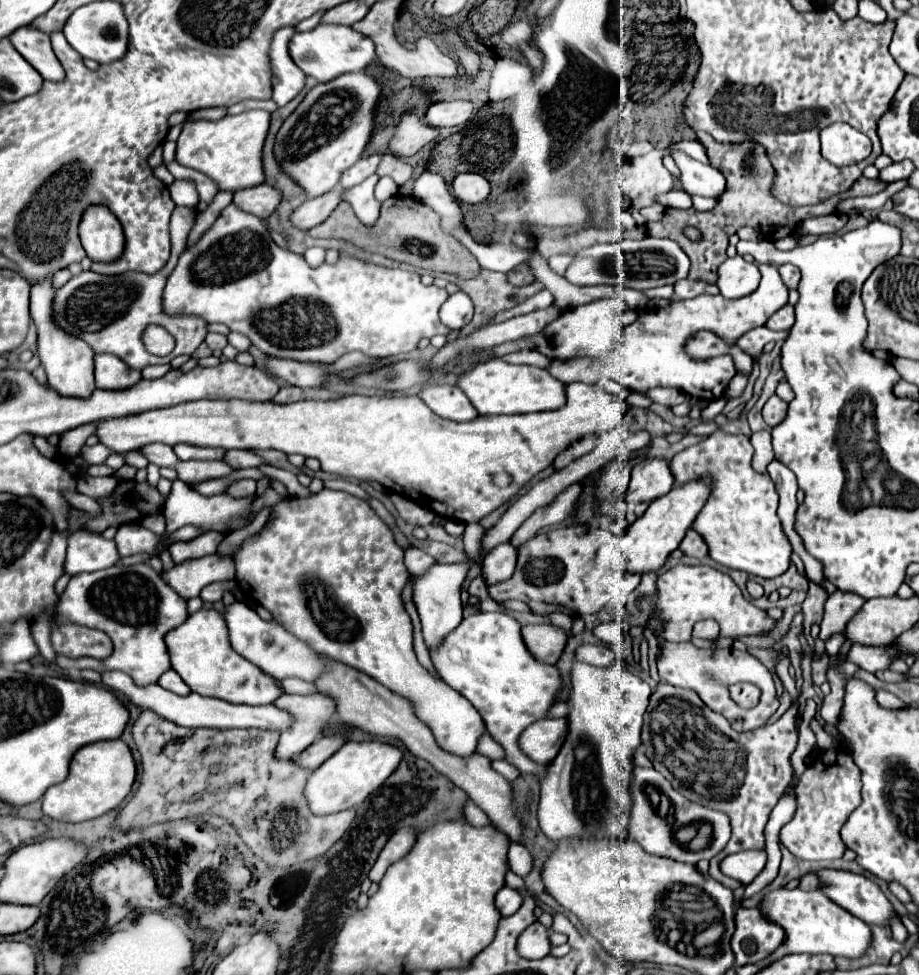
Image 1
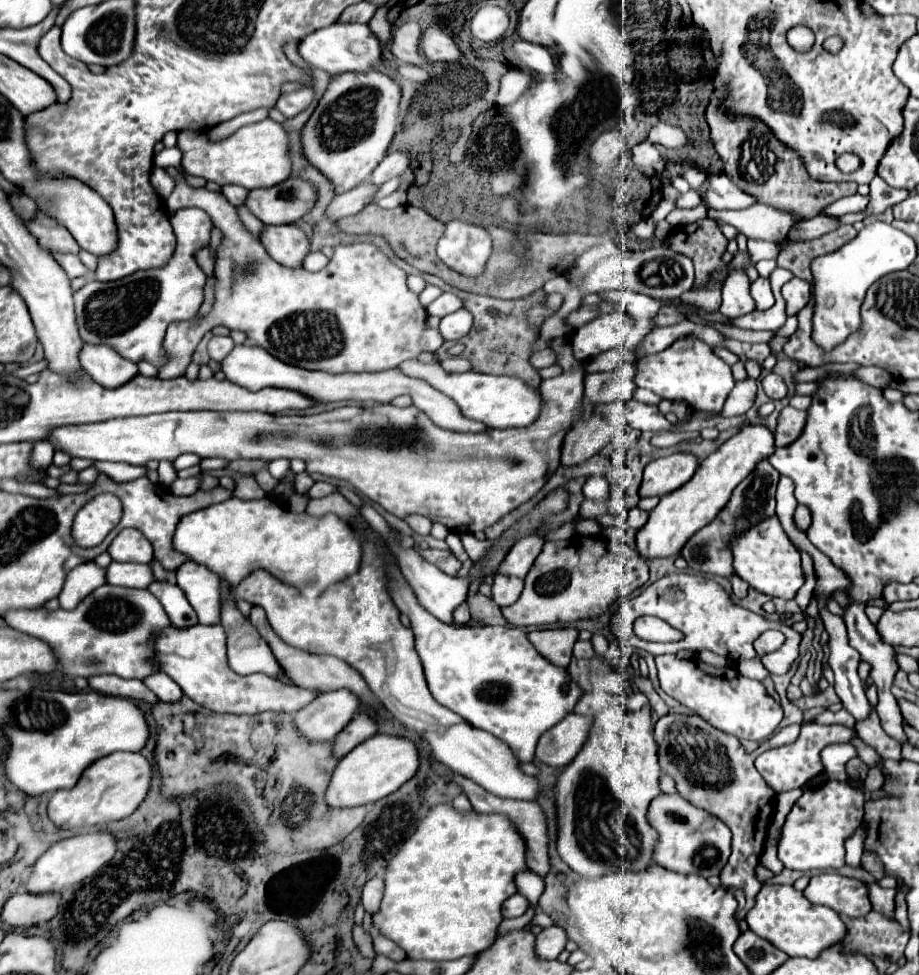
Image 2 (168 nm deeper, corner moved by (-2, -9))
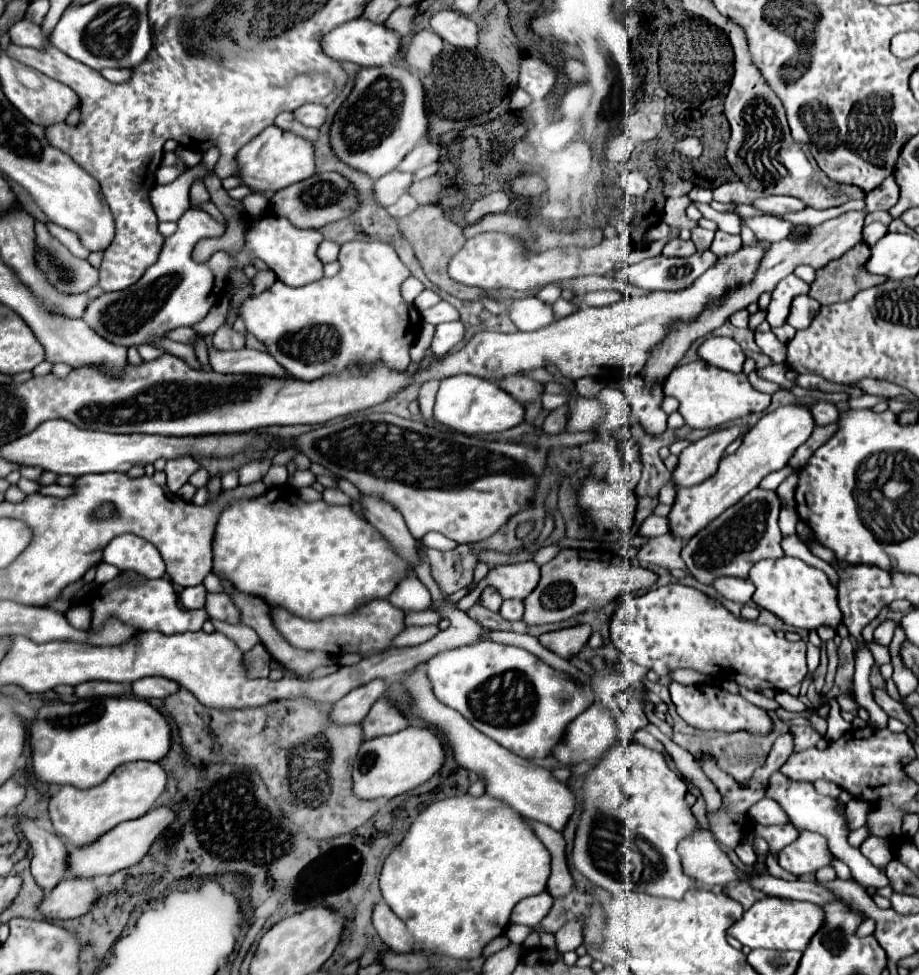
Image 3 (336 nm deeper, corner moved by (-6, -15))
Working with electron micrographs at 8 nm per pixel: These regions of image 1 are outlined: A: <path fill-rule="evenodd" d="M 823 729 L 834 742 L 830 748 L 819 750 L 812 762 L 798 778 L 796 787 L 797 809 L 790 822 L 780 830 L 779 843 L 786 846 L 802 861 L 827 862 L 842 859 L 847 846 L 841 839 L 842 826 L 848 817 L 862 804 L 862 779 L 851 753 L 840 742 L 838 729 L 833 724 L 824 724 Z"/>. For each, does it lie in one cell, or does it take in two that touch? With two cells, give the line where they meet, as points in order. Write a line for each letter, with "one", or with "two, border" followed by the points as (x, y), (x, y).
A: one

